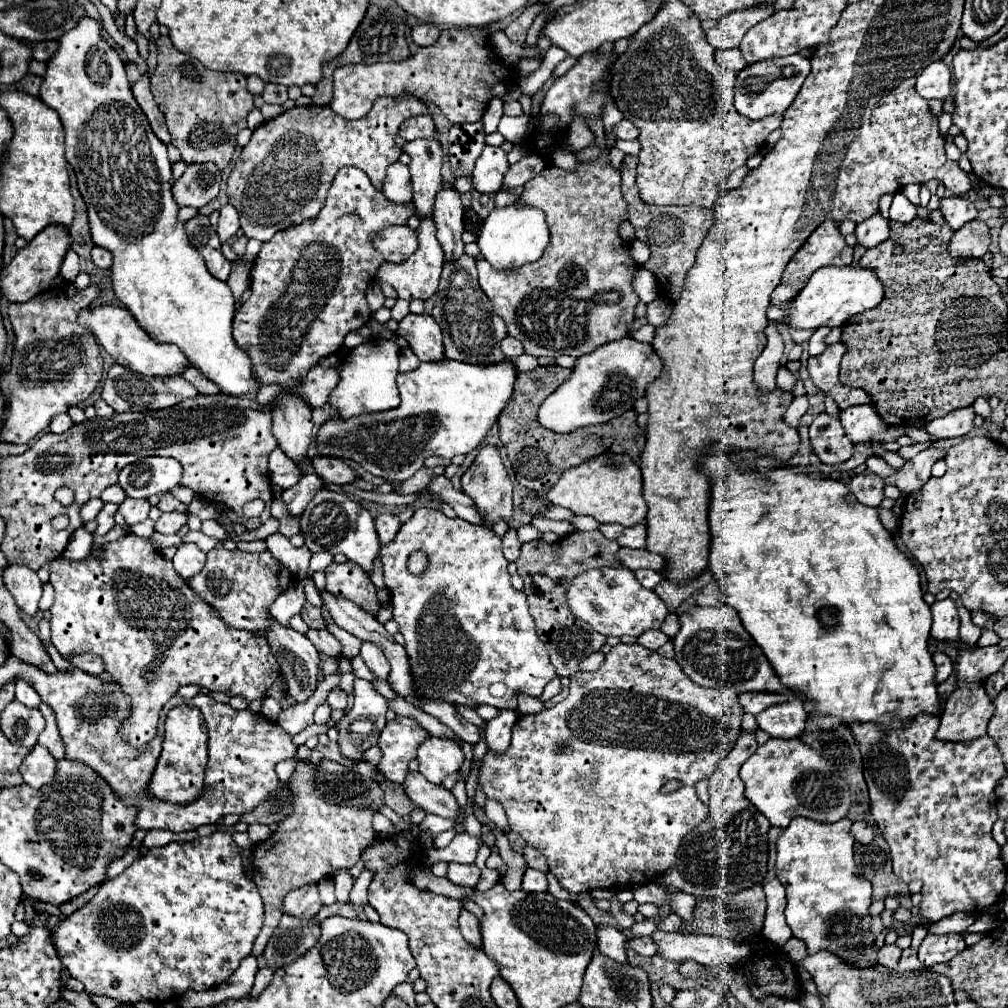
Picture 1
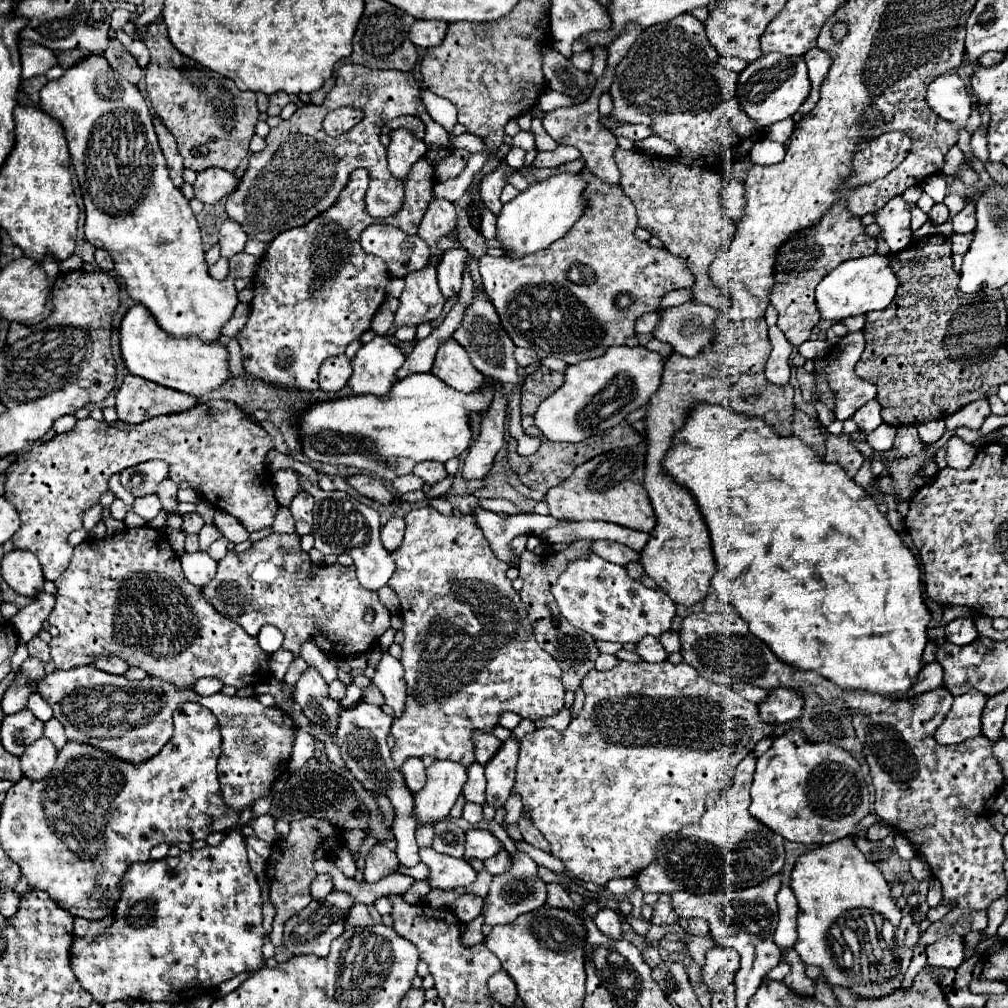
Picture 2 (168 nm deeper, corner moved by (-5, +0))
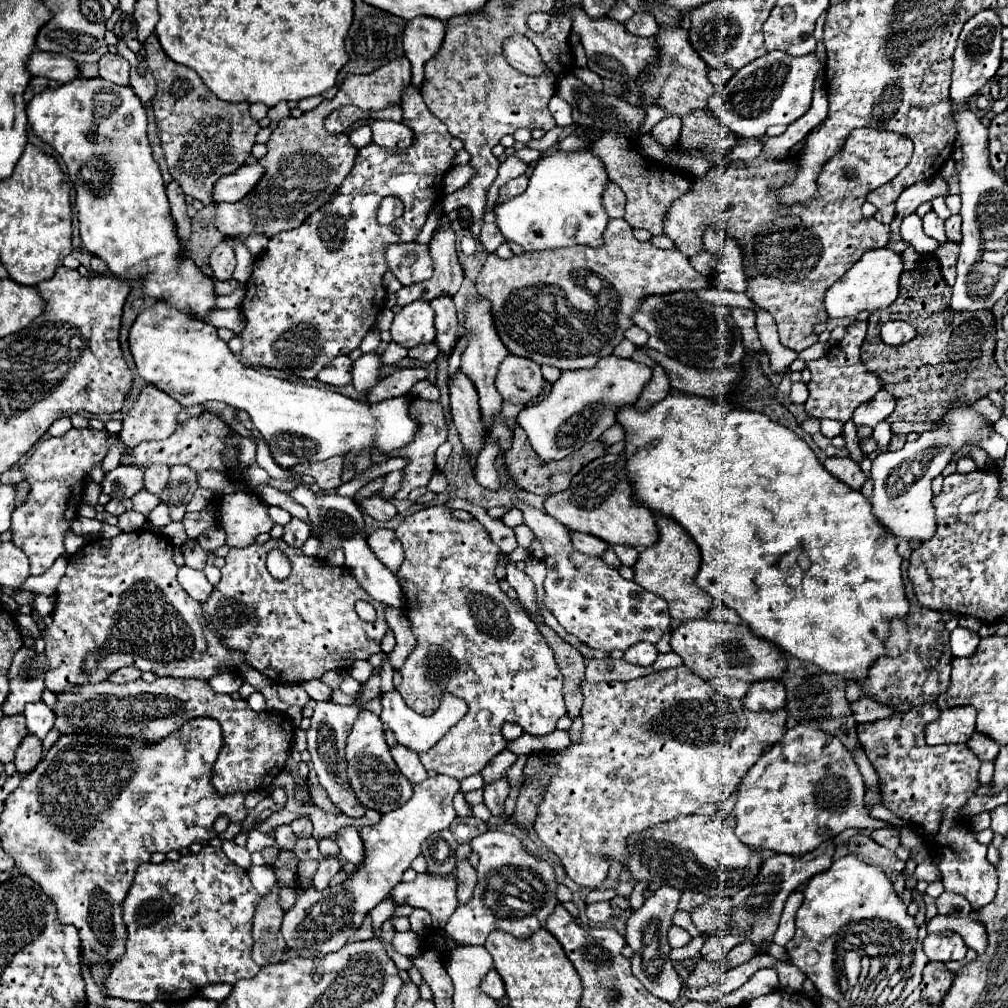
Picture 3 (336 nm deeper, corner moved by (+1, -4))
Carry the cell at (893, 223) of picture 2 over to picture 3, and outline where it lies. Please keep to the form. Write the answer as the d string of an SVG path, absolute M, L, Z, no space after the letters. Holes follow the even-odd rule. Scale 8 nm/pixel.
M934 175L932 179L924 183L916 183L900 193L896 199L896 219L904 219L916 211L916 207L924 201L932 201L938 195L948 195L948 185L940 175Z

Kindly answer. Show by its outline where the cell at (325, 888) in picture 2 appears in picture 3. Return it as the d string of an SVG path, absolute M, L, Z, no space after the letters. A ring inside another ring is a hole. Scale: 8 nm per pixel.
M322 859L320 867L318 867L316 875L314 875L314 889L316 891L324 891L338 869L340 869L340 861L338 859Z

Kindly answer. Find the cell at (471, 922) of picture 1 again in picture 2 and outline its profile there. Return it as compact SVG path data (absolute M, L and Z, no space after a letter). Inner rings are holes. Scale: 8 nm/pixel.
M466 893L466 895L460 895L454 903L452 903L452 909L454 909L454 915L462 921L462 923L470 923L472 919L476 919L482 911L482 905L484 905L484 899L478 897L478 895L472 895L472 893Z

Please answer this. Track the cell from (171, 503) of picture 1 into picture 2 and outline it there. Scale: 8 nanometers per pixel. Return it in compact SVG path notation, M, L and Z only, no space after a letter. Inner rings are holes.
M166 479L166 483L160 483L158 485L158 497L162 501L162 507L168 509L168 511L174 511L178 501L176 501L176 491L178 491L178 485L172 481L172 479Z

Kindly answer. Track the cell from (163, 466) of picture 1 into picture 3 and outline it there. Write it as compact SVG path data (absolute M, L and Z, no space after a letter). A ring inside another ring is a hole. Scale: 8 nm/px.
M118 465L114 471L106 473L102 481L102 491L116 501L130 499L142 489L144 489L144 469L134 465Z

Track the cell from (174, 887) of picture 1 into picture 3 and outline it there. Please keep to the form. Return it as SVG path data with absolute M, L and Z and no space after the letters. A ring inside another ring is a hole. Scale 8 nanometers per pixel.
M206 845L200 853L190 853L178 861L146 863L136 869L134 883L124 899L122 917L128 931L122 959L110 963L104 989L110 997L122 997L140 1003L162 1001L166 1005L192 999L210 983L230 983L252 979L260 967L252 959L252 921L260 897L250 883L248 871L226 857L220 847Z

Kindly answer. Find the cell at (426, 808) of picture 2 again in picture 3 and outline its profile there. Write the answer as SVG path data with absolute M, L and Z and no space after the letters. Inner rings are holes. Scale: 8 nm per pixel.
M448 775L428 777L414 787L414 795L404 807L384 813L378 825L364 827L360 833L368 851L364 867L358 867L344 885L330 887L324 891L302 891L300 899L296 901L296 907L292 907L292 911L284 915L282 935L286 939L286 945L300 957L324 957L344 947L352 933L362 925L364 915L372 907L376 907L396 883L402 881L402 873L420 855L422 841L432 833L450 827L456 817L452 799L458 789L458 779L452 779Z

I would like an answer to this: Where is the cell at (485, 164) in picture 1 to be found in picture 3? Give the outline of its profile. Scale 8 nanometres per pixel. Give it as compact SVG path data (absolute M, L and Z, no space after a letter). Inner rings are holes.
M494 209L484 213L484 225L482 225L482 233L480 233L478 241L482 243L482 247L488 253L494 253L498 249L498 245L502 245L506 241L504 235L500 233L500 229L496 227L496 213L494 213Z

